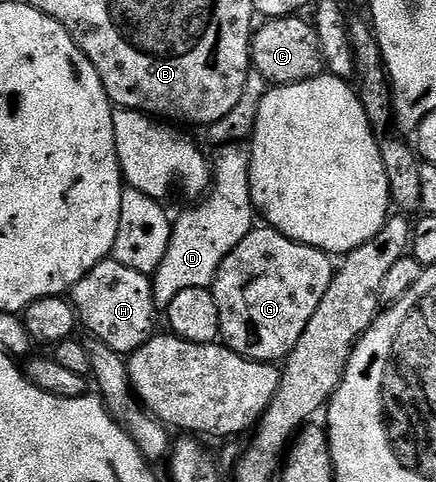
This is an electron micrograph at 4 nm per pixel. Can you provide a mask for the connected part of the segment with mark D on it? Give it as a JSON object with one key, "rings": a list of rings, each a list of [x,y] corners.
{"rings":[[[245,140],[219,146],[212,159],[212,186],[200,201],[203,202],[175,218],[168,251],[151,280],[154,302],[159,308],[164,309],[184,289],[211,288],[224,257],[254,229],[256,212],[251,200],[251,145],[251,140]]]}

